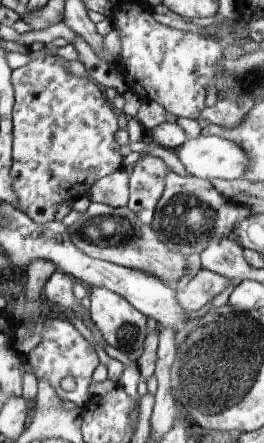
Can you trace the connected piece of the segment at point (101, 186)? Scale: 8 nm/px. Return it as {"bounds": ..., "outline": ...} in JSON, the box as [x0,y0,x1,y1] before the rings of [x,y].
{"bounds":[87,169,131,209],"outline":[[[124,169],[100,179],[87,194],[91,202],[120,209],[126,208],[131,197],[129,178]]]}

